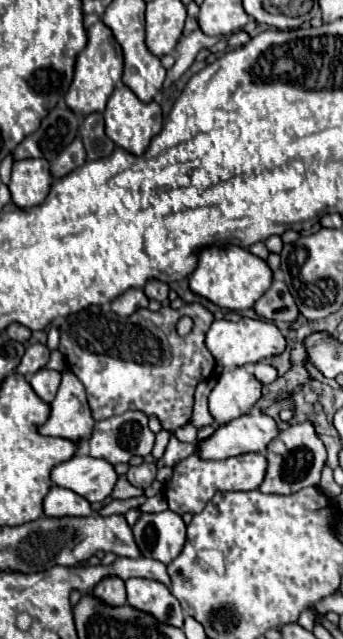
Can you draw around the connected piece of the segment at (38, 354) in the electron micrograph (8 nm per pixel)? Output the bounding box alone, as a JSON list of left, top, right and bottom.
[17,343,51,375]

